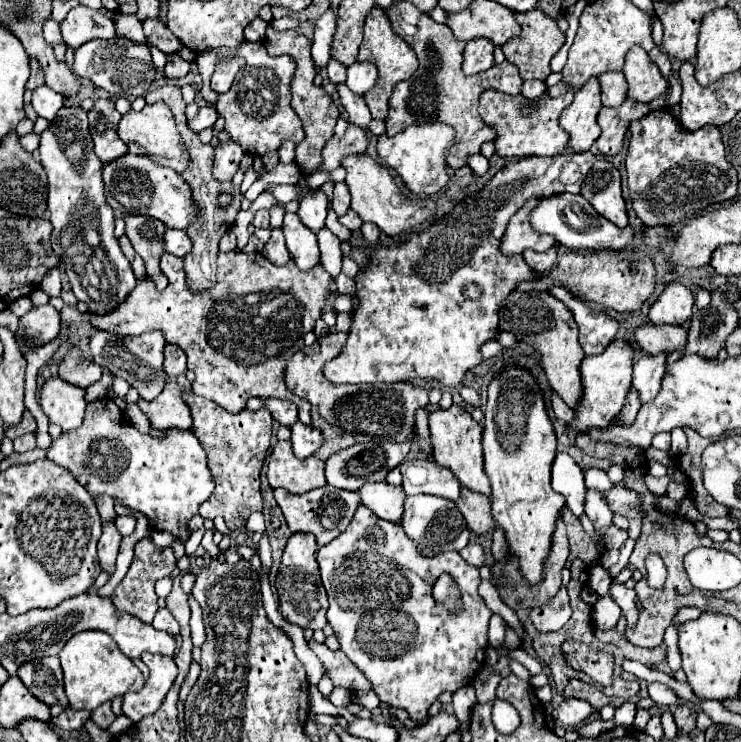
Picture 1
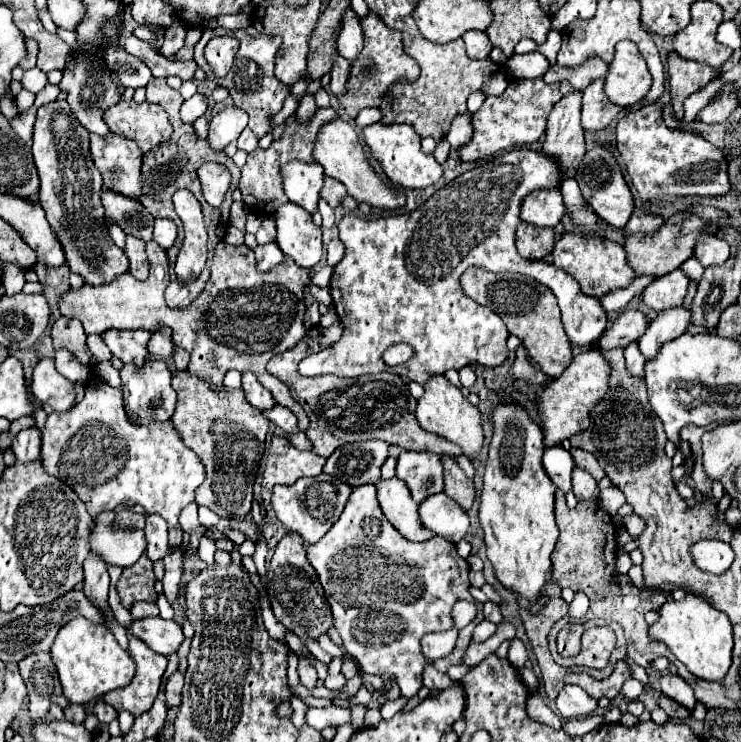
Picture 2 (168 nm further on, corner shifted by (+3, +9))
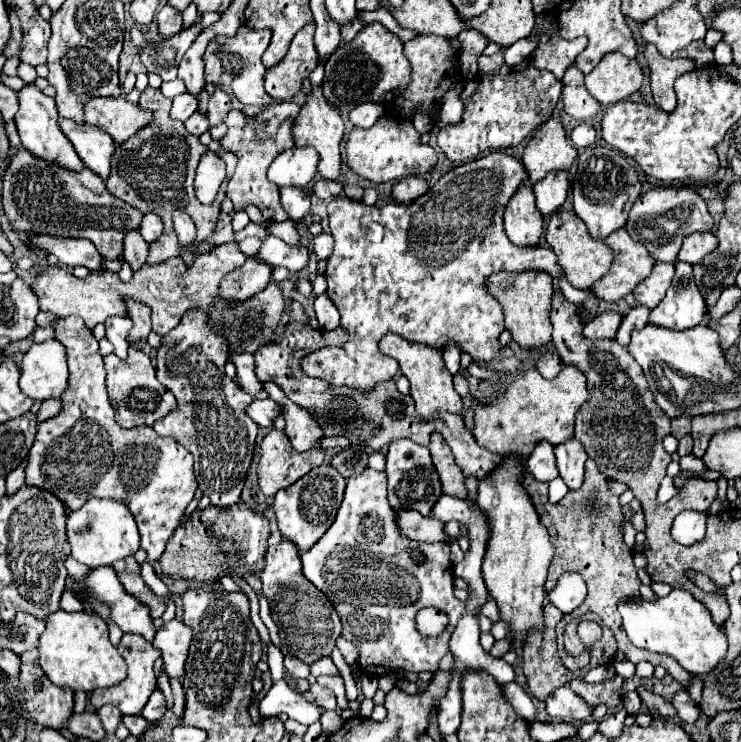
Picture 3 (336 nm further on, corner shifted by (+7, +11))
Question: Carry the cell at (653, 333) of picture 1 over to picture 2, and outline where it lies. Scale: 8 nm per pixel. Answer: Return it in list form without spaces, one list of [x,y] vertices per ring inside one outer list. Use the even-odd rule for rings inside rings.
[[[626,309],[618,315],[618,319],[608,327],[608,331],[600,339],[600,349],[610,351],[614,347],[628,347],[632,341],[638,341],[648,329],[650,319],[642,311]]]

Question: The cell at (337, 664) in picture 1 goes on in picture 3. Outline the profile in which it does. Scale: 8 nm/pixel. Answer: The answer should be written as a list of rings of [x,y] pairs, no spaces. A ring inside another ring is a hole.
[[[336,675],[336,677],[318,677],[316,681],[318,681],[320,685],[324,685],[324,687],[328,687],[330,691],[334,691],[334,695],[336,695],[336,699],[338,699],[338,707],[340,707],[340,709],[346,709],[346,707],[348,707],[346,693],[344,693],[344,681],[342,681],[342,677],[340,677],[340,675]]]

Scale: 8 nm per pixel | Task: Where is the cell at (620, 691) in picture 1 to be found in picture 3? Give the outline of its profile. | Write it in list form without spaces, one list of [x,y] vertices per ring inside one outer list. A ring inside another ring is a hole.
[[[546,605],[544,617],[546,617],[546,629],[530,635],[524,645],[526,683],[530,693],[540,701],[544,701],[548,693],[554,691],[556,687],[562,687],[570,679],[574,679],[574,673],[562,665],[556,647],[554,629],[564,615],[556,607]]]

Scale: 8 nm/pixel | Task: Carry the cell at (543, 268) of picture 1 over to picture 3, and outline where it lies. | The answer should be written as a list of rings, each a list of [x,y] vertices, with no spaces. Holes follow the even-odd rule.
[[[522,181],[518,191],[512,195],[504,209],[504,229],[512,243],[516,245],[538,245],[542,231],[544,231],[544,219],[540,211],[536,209],[536,199],[532,193],[532,185]]]

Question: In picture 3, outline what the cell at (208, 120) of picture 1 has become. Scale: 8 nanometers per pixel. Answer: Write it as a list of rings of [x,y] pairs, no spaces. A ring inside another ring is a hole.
[[[184,93],[184,95],[178,95],[172,99],[172,119],[178,119],[178,121],[186,121],[194,111],[198,109],[198,103],[192,95]]]

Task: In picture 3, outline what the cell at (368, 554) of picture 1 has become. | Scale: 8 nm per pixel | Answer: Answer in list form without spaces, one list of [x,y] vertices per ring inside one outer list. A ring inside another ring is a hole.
[[[364,469],[356,477],[350,477],[346,483],[344,501],[338,509],[336,521],[324,533],[324,537],[302,555],[304,575],[314,583],[334,605],[342,621],[342,637],[350,639],[360,649],[360,667],[370,675],[388,675],[398,671],[436,671],[440,659],[448,653],[448,639],[460,613],[464,613],[464,603],[454,597],[452,585],[452,563],[448,543],[420,543],[402,537],[396,527],[396,511],[390,507],[386,497],[386,473],[376,469]],[[408,549],[420,549],[428,559],[422,565],[416,565]],[[422,607],[436,607],[444,611],[450,619],[448,627],[440,637],[422,637],[416,631],[414,615]]]

